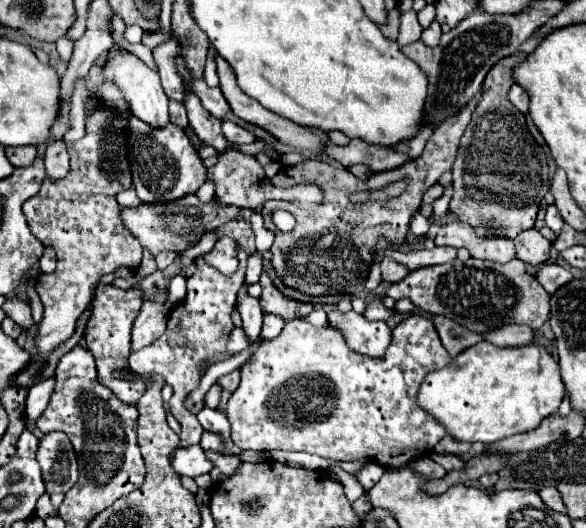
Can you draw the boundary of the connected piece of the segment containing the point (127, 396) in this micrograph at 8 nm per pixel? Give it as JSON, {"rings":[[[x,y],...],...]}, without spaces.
{"rings":[[[101,284],[97,286],[97,294],[93,300],[93,312],[85,324],[85,342],[87,342],[87,350],[93,354],[95,358],[95,366],[97,366],[97,380],[107,386],[121,402],[125,404],[135,404],[141,394],[145,392],[145,386],[141,380],[117,380],[113,378],[113,370],[117,366],[125,366],[129,352],[131,352],[131,326],[141,310],[143,304],[143,292],[139,288],[129,288],[129,290],[121,290],[113,284]]]}

